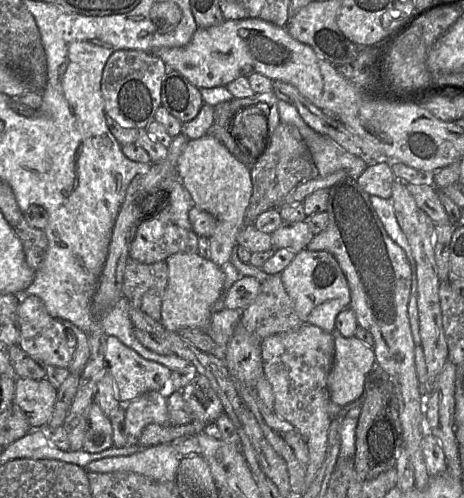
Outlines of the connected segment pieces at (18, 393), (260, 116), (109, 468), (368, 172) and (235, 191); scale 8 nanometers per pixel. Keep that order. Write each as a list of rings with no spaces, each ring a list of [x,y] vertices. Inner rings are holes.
[[[16,378],[13,412],[21,414],[32,429],[46,428],[57,389],[46,379]]]
[[[256,106],[243,109],[234,117],[232,136],[246,154],[259,157],[270,145],[268,116]]]
[[[173,442],[158,443],[131,455],[91,461],[85,470],[97,473],[132,471],[156,481],[176,481],[181,458]]]
[[[380,162],[370,164],[357,178],[357,183],[369,195],[389,199],[394,180],[392,166],[387,162]]]
[[[206,133],[189,141],[178,159],[177,172],[192,197],[194,207],[210,213],[217,221],[217,227],[209,237],[209,259],[221,267],[230,261],[237,235],[245,225],[245,213],[253,191],[251,168],[232,155],[218,139]]]

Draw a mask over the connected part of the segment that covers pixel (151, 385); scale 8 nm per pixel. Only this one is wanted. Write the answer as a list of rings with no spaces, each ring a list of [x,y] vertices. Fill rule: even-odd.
[[[113,335],[106,337],[104,360],[105,371],[111,376],[117,398],[123,405],[146,392],[162,390],[172,372],[158,362],[143,358]]]

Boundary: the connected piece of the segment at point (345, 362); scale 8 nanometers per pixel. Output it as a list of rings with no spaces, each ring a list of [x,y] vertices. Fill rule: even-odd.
[[[333,332],[335,354],[327,380],[330,401],[345,407],[362,398],[366,381],[375,366],[373,347],[356,337]]]

